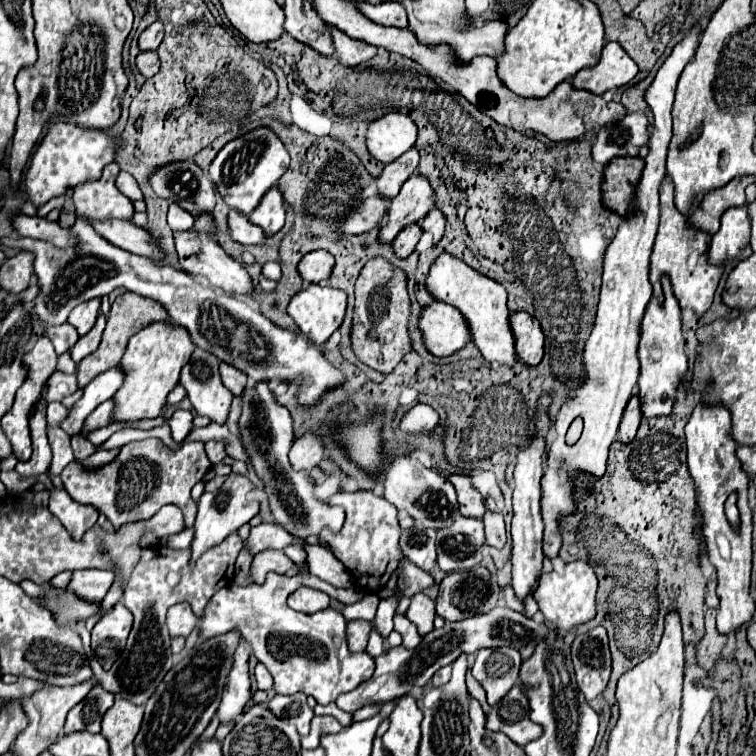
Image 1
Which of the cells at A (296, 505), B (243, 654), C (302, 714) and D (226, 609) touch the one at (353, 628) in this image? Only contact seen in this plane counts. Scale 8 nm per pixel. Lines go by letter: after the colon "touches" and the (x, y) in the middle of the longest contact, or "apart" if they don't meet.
A: apart
B: apart
C: apart
D: touches (347, 642)

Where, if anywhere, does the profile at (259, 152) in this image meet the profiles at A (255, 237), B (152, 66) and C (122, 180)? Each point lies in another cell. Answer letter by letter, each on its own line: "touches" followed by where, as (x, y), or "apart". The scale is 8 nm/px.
A: touches (239, 211)
B: apart
C: apart

